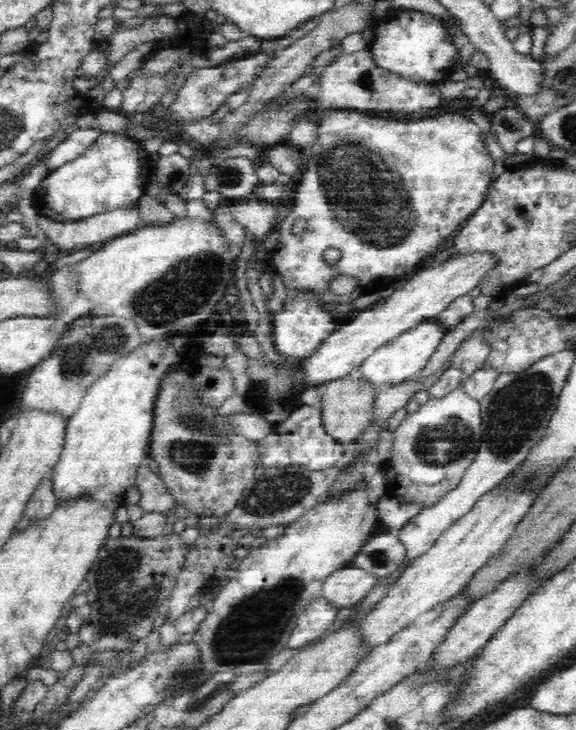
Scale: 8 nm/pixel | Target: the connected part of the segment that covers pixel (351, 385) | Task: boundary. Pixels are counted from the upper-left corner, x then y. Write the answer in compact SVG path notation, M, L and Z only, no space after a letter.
M348 376L326 383L320 393L320 427L332 440L346 446L364 432L369 422L375 395L368 392L366 383L350 379Z

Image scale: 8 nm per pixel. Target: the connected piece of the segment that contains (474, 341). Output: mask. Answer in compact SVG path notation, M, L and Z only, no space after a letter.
M477 331L463 341L451 356L453 360L451 366L460 370L462 381L472 376L479 368L486 366L490 346L483 342L482 332Z

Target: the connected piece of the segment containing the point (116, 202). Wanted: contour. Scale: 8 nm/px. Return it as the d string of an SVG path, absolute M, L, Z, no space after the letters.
M102 133L82 154L51 169L34 190L34 201L50 220L70 222L112 210L134 209L152 182L152 154L129 136Z

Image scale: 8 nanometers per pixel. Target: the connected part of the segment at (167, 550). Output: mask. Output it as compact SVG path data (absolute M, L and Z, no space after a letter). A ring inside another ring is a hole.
M111 529L102 536L100 547L96 559L92 560L90 568L86 570L90 614L88 622L81 626L77 634L78 637L84 636L85 640L93 636L97 648L123 648L150 632L152 621L157 615L155 608L169 600L179 572L186 566L192 546L184 543L176 533L162 532L154 538L148 538L134 532L131 536L122 536ZM129 580L134 580L136 586L128 587Z

